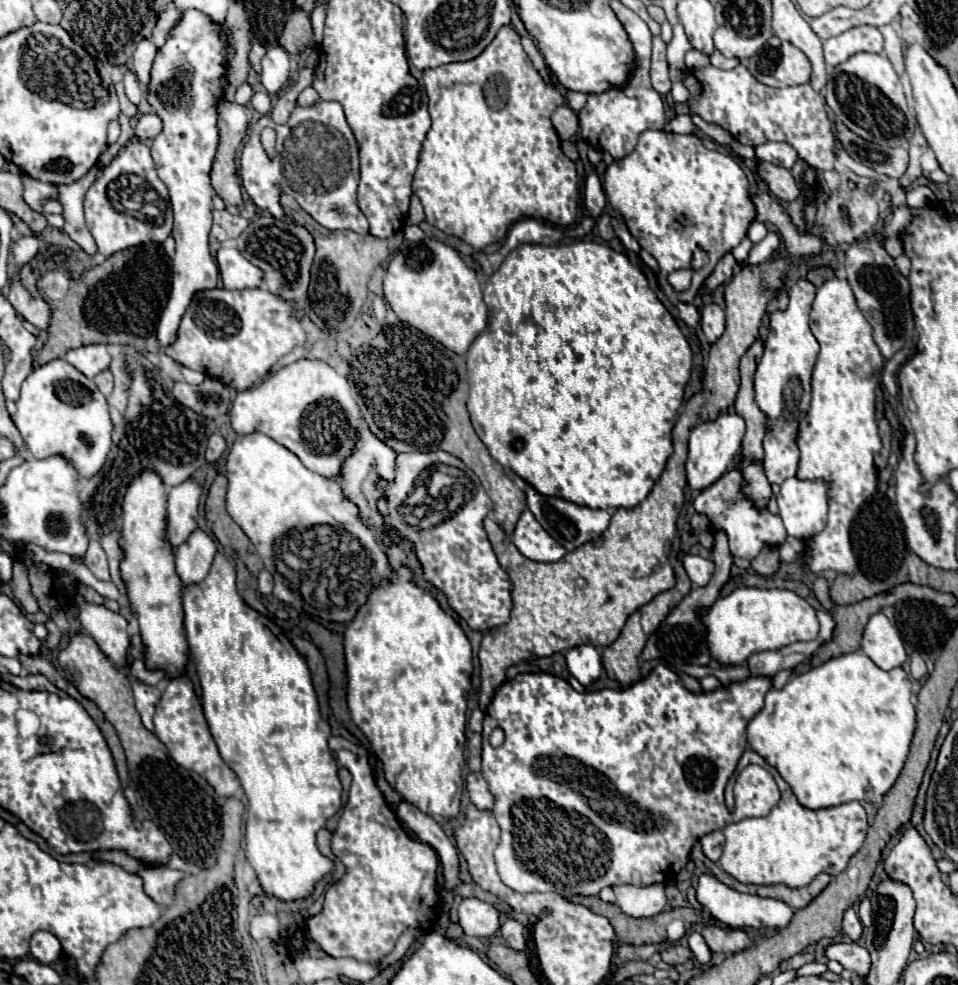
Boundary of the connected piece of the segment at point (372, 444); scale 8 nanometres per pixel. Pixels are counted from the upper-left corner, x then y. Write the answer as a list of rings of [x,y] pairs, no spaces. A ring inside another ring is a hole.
[[[368,427],[360,429],[358,431],[358,439],[356,439],[356,445],[354,445],[354,453],[344,461],[342,465],[342,471],[340,471],[340,477],[338,477],[338,483],[342,487],[342,493],[344,493],[344,499],[358,505],[360,513],[360,521],[370,527],[372,531],[376,531],[376,541],[384,547],[390,547],[394,543],[398,543],[398,537],[400,533],[394,529],[394,527],[386,527],[386,517],[378,511],[378,501],[380,499],[386,499],[384,491],[380,489],[380,479],[392,483],[394,481],[394,475],[396,475],[396,457],[398,453],[388,447],[386,443],[382,443]]]

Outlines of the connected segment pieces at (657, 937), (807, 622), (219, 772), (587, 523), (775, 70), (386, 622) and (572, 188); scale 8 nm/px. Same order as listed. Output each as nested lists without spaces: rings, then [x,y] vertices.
[[[576,895],[576,897],[572,897],[572,901],[582,903],[588,909],[592,909],[594,913],[598,913],[598,915],[602,913],[604,917],[608,917],[614,931],[616,931],[618,943],[628,943],[628,945],[644,945],[644,943],[662,943],[662,941],[666,941],[666,925],[670,921],[674,921],[674,917],[682,919],[686,923],[686,927],[700,921],[700,915],[692,909],[672,909],[672,911],[662,911],[654,917],[634,919],[626,913],[622,917],[622,909],[618,905],[604,903],[600,897]]]
[[[738,587],[704,611],[702,619],[710,631],[710,651],[722,665],[740,665],[752,653],[780,649],[794,641],[812,641],[818,635],[816,609],[788,589]]]
[[[178,675],[168,681],[168,687],[162,693],[160,703],[156,705],[154,727],[156,727],[156,737],[166,745],[170,757],[180,767],[190,769],[190,771],[198,773],[200,777],[204,777],[220,797],[232,797],[238,793],[240,781],[234,775],[234,771],[228,769],[228,765],[218,755],[218,749],[214,745],[214,739],[212,739],[206,719],[202,715],[200,697],[196,695],[194,685],[186,675]]]
[[[526,485],[526,507],[532,511],[532,515],[536,517],[536,521],[558,541],[562,543],[562,547],[566,547],[566,551],[574,551],[576,547],[594,541],[602,535],[602,531],[606,531],[608,523],[610,523],[610,513],[606,509],[590,509],[584,505],[576,505],[572,501],[560,499],[560,497],[546,497],[540,495],[534,487]]]
[[[776,37],[762,45],[746,61],[746,67],[758,81],[770,87],[794,87],[810,79],[810,61],[806,55],[792,43],[778,41]]]
[[[400,565],[394,571],[394,579],[384,579],[370,591],[366,603],[348,623],[344,631],[344,655],[350,715],[384,763],[386,781],[404,801],[422,807],[426,815],[458,815],[466,745],[464,697],[470,689],[472,673],[472,645],[460,623],[440,607],[432,593],[414,583],[412,567]]]
[[[502,27],[502,31],[498,31],[494,43],[490,43],[490,47],[486,47],[486,51],[478,57],[472,59],[470,63],[450,63],[450,65],[442,65],[436,69],[426,69],[424,71],[424,85],[426,85],[426,93],[428,93],[428,107],[430,107],[430,117],[432,117],[432,127],[426,135],[426,141],[422,143],[422,155],[420,155],[420,163],[418,163],[418,171],[414,175],[414,183],[412,189],[414,193],[420,197],[424,211],[426,211],[426,221],[432,223],[434,227],[438,227],[440,231],[444,231],[446,235],[454,235],[458,239],[462,239],[464,243],[468,243],[470,247],[476,250],[474,259],[478,261],[481,267],[488,271],[488,255],[483,252],[485,247],[502,241],[510,229],[512,223],[532,217],[532,219],[540,219],[546,223],[552,223],[556,227],[564,227],[570,225],[576,217],[576,203],[578,203],[578,183],[576,183],[576,169],[574,163],[562,153],[560,149],[560,139],[550,123],[550,115],[558,105],[564,105],[564,97],[558,91],[558,87],[546,85],[542,81],[542,77],[538,75],[538,71],[534,69],[532,61],[528,59],[528,55],[524,53],[522,45],[520,45],[520,37],[512,27]]]

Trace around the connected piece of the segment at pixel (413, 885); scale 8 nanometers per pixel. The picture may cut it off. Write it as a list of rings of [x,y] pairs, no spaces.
[[[346,749],[338,751],[336,755],[338,755],[338,763],[352,773],[348,803],[332,835],[332,851],[336,857],[344,861],[348,873],[340,883],[328,887],[324,909],[316,917],[308,919],[304,937],[314,939],[332,957],[354,957],[356,961],[376,965],[394,949],[398,935],[406,927],[422,927],[422,931],[426,933],[430,931],[440,903],[436,893],[438,855],[430,845],[412,841],[406,835],[406,831],[400,827],[394,811],[388,807],[382,791],[376,785],[368,757],[358,757]]]

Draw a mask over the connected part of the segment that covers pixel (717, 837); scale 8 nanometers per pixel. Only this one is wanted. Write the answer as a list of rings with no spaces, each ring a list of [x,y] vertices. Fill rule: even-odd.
[[[712,831],[710,835],[704,835],[702,839],[700,839],[700,843],[702,843],[702,851],[704,851],[704,855],[710,859],[710,861],[718,861],[720,859],[720,855],[722,855],[722,845],[724,845],[724,835],[722,835],[722,831]]]

